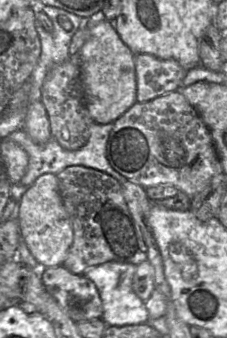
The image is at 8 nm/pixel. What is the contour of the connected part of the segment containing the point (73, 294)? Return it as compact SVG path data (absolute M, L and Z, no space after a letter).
M62 265L44 269L41 279L48 293L74 322L102 318L102 300L90 279L73 274Z

